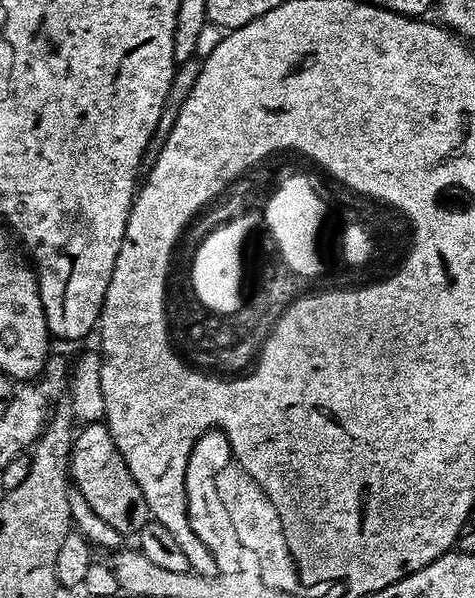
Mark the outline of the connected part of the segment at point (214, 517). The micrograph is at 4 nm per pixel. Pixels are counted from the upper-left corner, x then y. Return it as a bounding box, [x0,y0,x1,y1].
[184,428,250,575]

